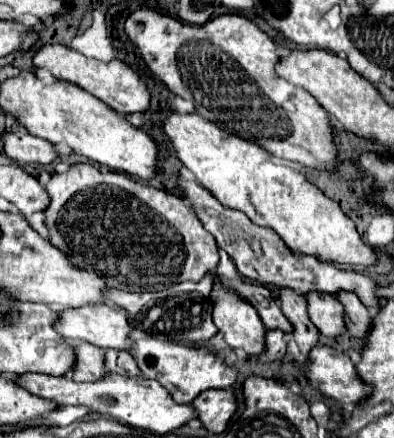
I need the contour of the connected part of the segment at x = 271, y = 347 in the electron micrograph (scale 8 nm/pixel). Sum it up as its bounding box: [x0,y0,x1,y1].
[258,331,286,363]

